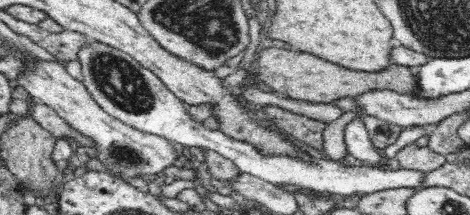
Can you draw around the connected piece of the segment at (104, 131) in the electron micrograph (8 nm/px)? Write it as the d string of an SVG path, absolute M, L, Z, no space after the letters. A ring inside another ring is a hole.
M28 58L17 73L18 85L35 98L36 104L44 104L58 112L64 121L77 132L96 140L93 155L98 157L110 170L130 177L158 175L174 162L183 159L174 149L173 143L159 135L138 131L119 119L106 113L92 97L83 82L66 72L65 63L50 62L44 58Z

